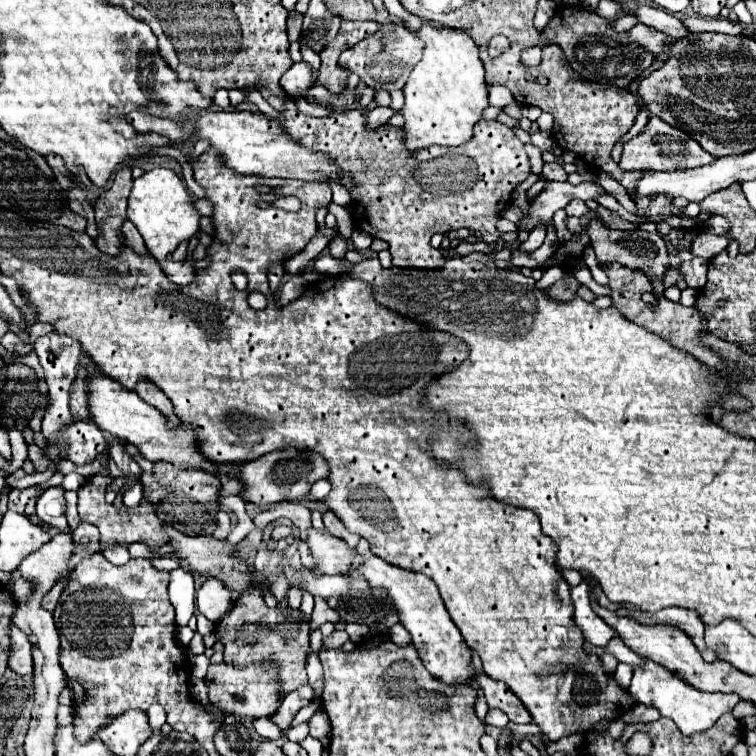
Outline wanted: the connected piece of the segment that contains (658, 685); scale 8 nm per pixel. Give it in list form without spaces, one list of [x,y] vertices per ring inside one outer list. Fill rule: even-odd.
[[[644,659],[644,665],[634,669],[632,685],[628,691],[632,697],[638,699],[638,703],[648,705],[648,707],[656,707],[664,717],[672,719],[678,725],[678,729],[682,731],[682,735],[706,731],[708,727],[714,725],[714,721],[718,717],[722,717],[724,713],[730,713],[734,709],[734,705],[740,701],[740,697],[736,693],[704,693],[704,691],[698,691],[692,685],[688,685],[684,679],[680,679],[678,675],[668,671],[666,667],[654,663],[652,659]]]

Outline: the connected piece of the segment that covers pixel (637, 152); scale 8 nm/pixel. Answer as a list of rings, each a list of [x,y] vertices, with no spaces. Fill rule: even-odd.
[[[652,117],[644,131],[624,145],[624,153],[620,159],[622,169],[642,169],[642,171],[676,171],[676,169],[692,169],[700,165],[712,163],[714,157],[706,153],[690,135],[680,131],[678,127],[668,125],[660,117]]]

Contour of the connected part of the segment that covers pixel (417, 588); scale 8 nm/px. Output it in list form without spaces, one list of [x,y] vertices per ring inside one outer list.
[[[374,555],[368,557],[358,571],[366,577],[370,587],[384,587],[388,591],[394,607],[398,609],[400,623],[410,631],[414,647],[418,649],[420,659],[432,677],[436,677],[444,685],[474,685],[476,669],[472,665],[472,651],[450,619],[432,579],[422,573],[394,567]]]

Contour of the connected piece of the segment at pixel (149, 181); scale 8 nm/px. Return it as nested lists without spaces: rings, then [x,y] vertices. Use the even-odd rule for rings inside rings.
[[[152,169],[134,181],[130,199],[128,199],[128,219],[140,231],[148,253],[160,263],[166,277],[176,285],[190,285],[196,275],[196,267],[182,259],[180,263],[172,261],[172,253],[184,241],[198,237],[200,233],[200,213],[194,209],[194,199],[190,197],[182,179],[170,169]]]

